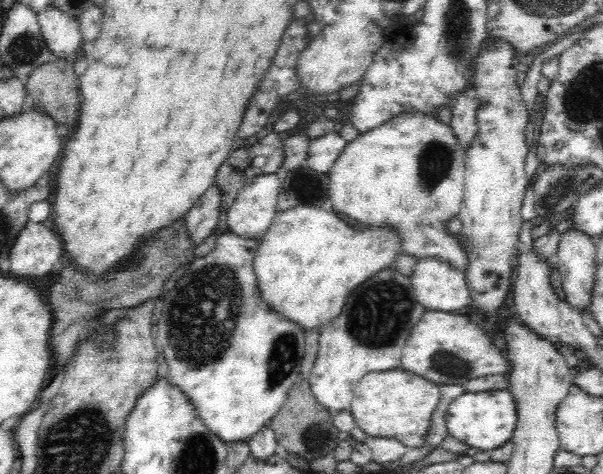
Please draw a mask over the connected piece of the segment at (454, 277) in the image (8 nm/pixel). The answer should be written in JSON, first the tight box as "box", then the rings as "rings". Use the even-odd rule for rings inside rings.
{"box":[410,257,471,311],"rings":[[[437,257],[419,258],[410,275],[417,301],[435,311],[457,311],[471,304],[464,273]]]}

